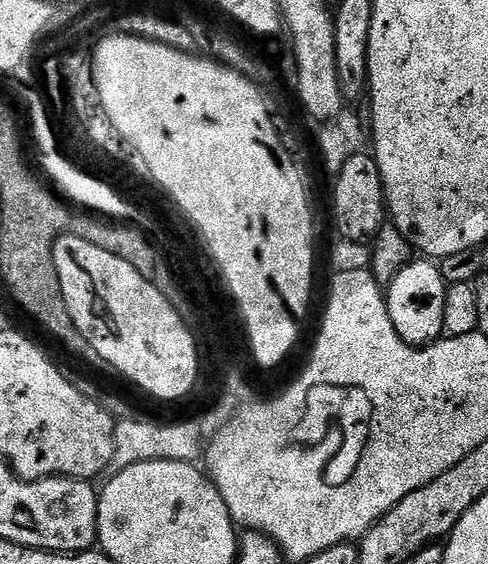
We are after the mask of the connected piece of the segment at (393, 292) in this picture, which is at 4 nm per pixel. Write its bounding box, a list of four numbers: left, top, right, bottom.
[385,258,448,348]

